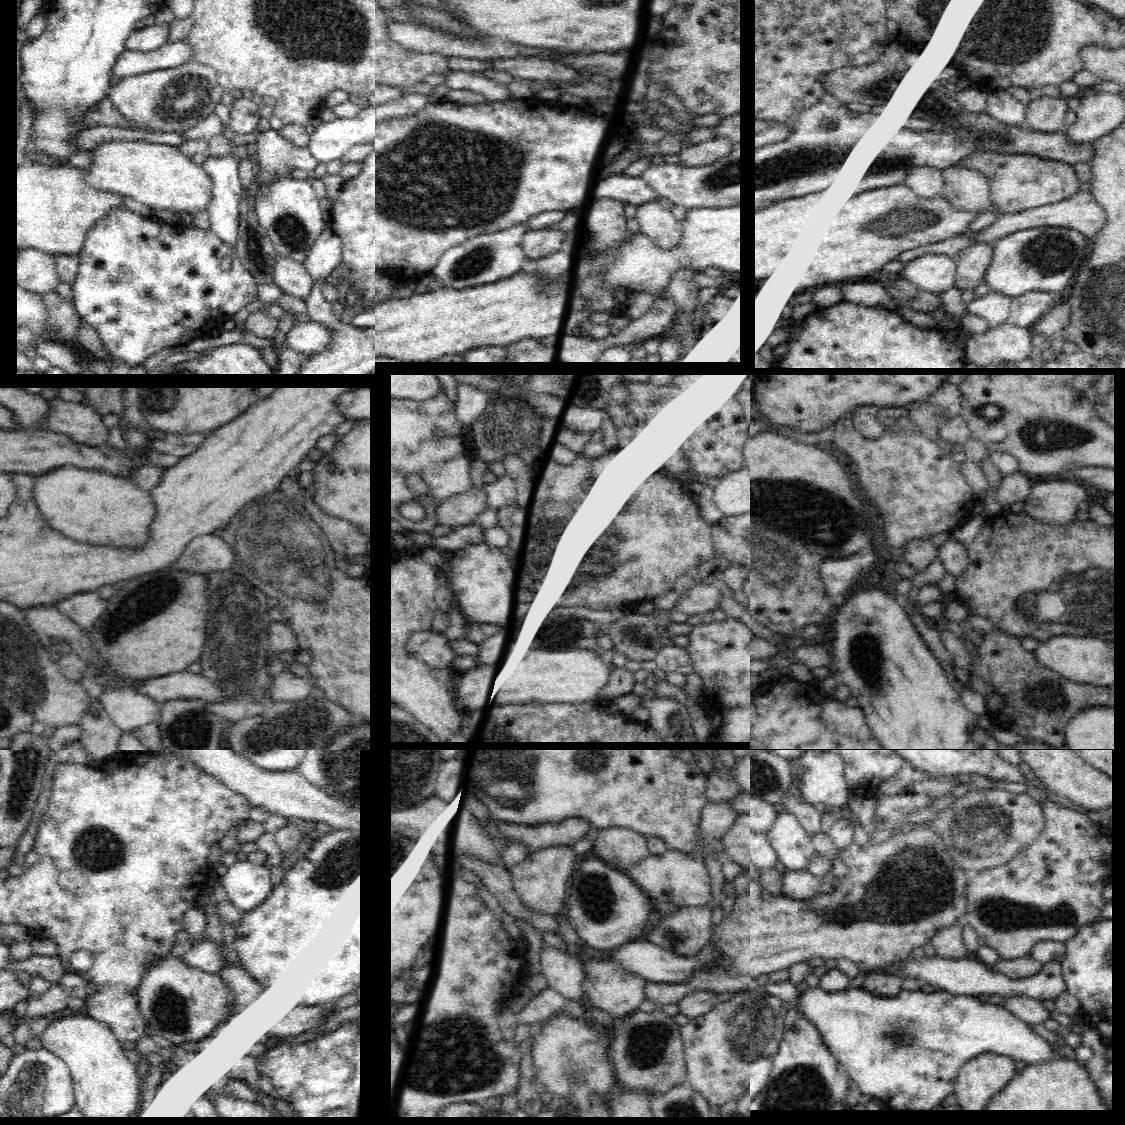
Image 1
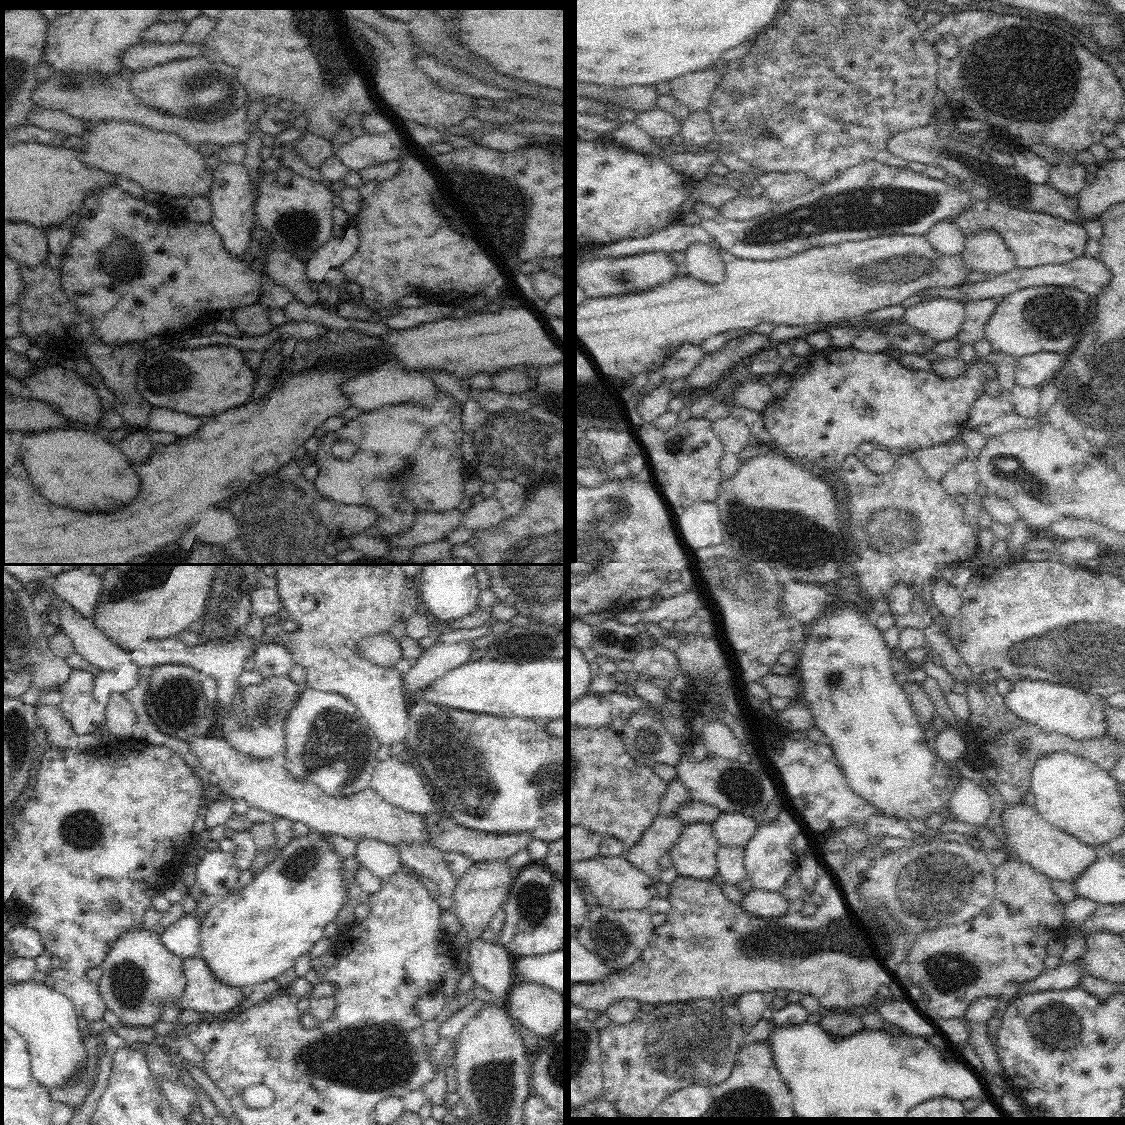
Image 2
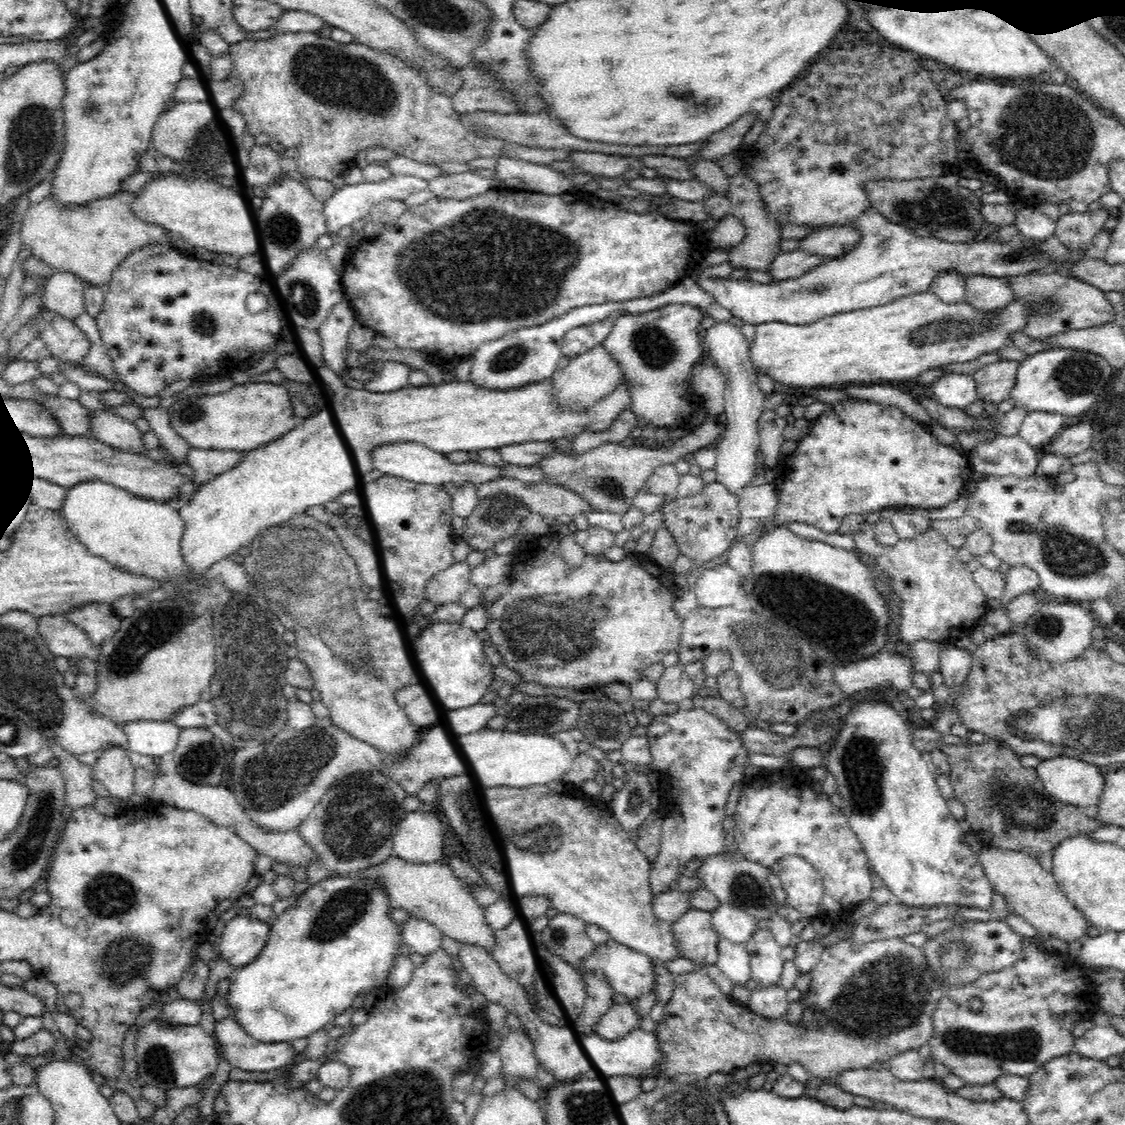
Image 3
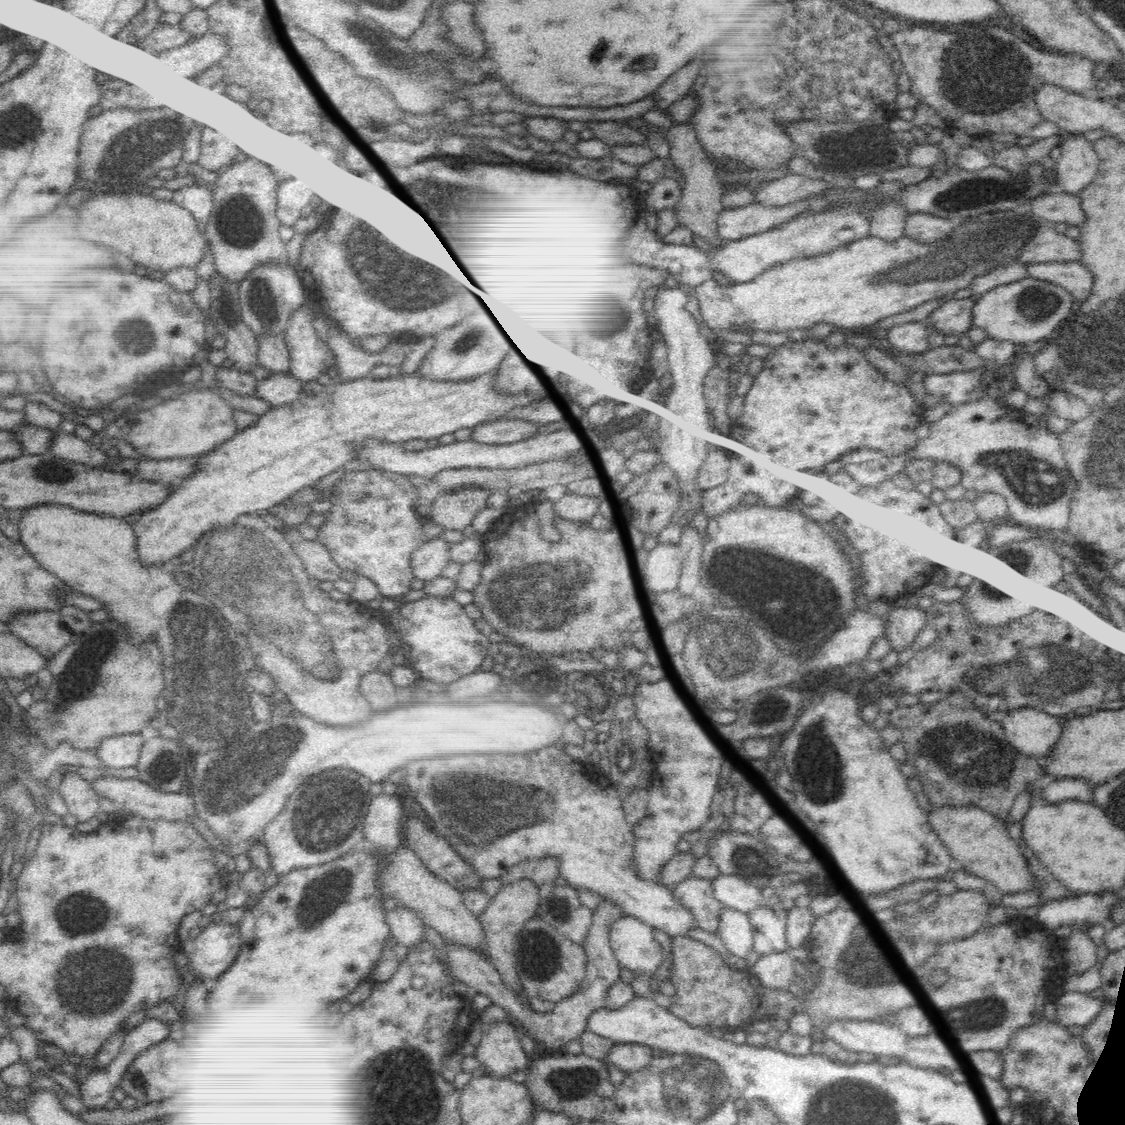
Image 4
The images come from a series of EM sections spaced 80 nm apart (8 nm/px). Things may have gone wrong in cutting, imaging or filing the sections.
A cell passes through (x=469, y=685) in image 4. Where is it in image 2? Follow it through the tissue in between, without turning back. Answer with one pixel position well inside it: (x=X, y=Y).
(x=443, y=658)

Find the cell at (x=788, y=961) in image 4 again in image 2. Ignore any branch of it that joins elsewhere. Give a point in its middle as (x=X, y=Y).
(x=764, y=904)

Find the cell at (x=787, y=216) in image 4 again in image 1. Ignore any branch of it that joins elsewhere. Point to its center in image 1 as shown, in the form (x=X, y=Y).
(x=707, y=153)

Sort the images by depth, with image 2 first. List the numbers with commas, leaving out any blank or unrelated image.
2, 1, 3, 4

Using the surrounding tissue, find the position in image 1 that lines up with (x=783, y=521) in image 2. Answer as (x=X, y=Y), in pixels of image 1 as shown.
(x=786, y=490)

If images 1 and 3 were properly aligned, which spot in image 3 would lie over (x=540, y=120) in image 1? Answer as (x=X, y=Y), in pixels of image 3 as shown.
(x=587, y=213)

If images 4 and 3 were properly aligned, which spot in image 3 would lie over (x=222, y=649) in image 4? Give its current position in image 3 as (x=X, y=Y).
(x=266, y=646)

